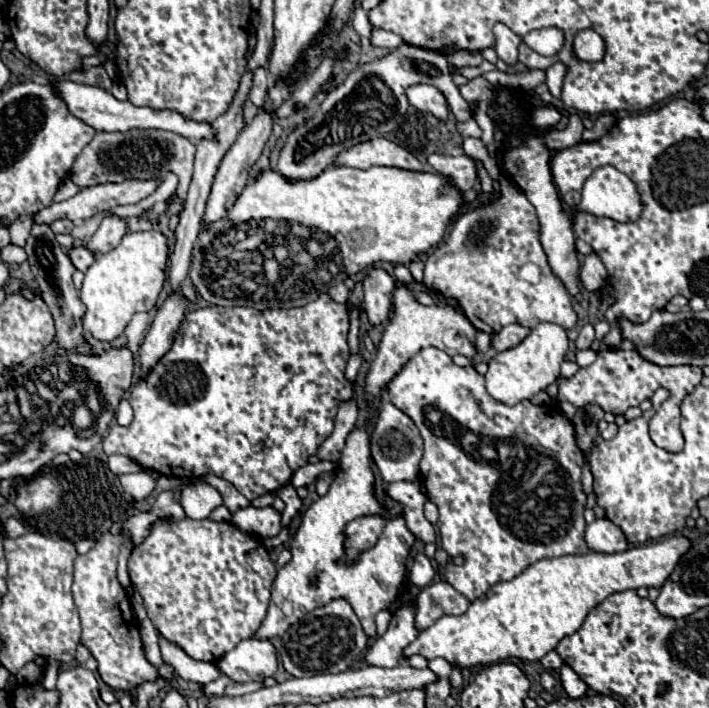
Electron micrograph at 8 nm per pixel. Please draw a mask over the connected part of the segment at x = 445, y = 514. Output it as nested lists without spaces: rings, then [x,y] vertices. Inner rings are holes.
[[[435,347],[419,351],[393,377],[393,381],[387,385],[387,397],[397,409],[407,413],[421,431],[425,443],[425,453],[421,459],[421,481],[427,489],[429,501],[433,501],[439,509],[437,527],[441,537],[441,549],[445,549],[451,557],[461,555],[465,559],[463,565],[449,563],[445,567],[445,575],[447,581],[469,601],[475,601],[477,597],[487,593],[495,583],[511,581],[529,565],[541,559],[561,555],[583,555],[589,551],[583,539],[583,511],[587,501],[587,495],[581,491],[583,453],[577,451],[577,445],[573,443],[573,423],[561,411],[551,407],[539,407],[531,401],[521,401],[513,407],[501,401],[493,401],[495,407],[491,407],[491,413],[483,411],[481,401],[493,399],[485,389],[485,377],[479,375],[473,365],[457,367],[447,353],[437,351]],[[463,427],[479,437],[507,441],[507,447],[511,443],[511,457],[499,457],[497,461],[477,463],[477,459],[461,447]],[[509,469],[511,481],[501,481],[501,477],[505,477]],[[541,487],[559,487],[559,493],[537,493],[537,489]]]

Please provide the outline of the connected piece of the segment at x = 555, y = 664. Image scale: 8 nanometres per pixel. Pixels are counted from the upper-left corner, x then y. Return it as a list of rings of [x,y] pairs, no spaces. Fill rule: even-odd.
[[[551,651],[551,653],[547,653],[547,655],[541,659],[541,665],[543,665],[547,671],[557,671],[557,669],[563,665],[563,661],[561,661],[561,657],[559,657],[555,651]]]

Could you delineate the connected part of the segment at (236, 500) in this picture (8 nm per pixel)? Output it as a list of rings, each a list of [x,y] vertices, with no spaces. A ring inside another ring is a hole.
[[[205,475],[203,481],[207,481],[209,485],[213,485],[213,487],[221,493],[225,507],[227,507],[231,513],[237,511],[237,509],[249,507],[249,501],[247,501],[229,481],[225,481],[225,479],[221,479],[221,477],[215,477],[215,475]]]

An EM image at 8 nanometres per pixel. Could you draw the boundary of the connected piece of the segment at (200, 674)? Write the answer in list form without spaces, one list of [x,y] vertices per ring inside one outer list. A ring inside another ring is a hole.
[[[159,637],[159,645],[161,645],[163,661],[173,669],[173,683],[177,683],[175,679],[181,677],[185,681],[207,685],[213,679],[221,677],[221,671],[213,663],[201,663],[201,661],[189,659],[189,655],[181,651],[181,647],[173,647],[173,643],[165,643],[165,639],[161,637]]]

